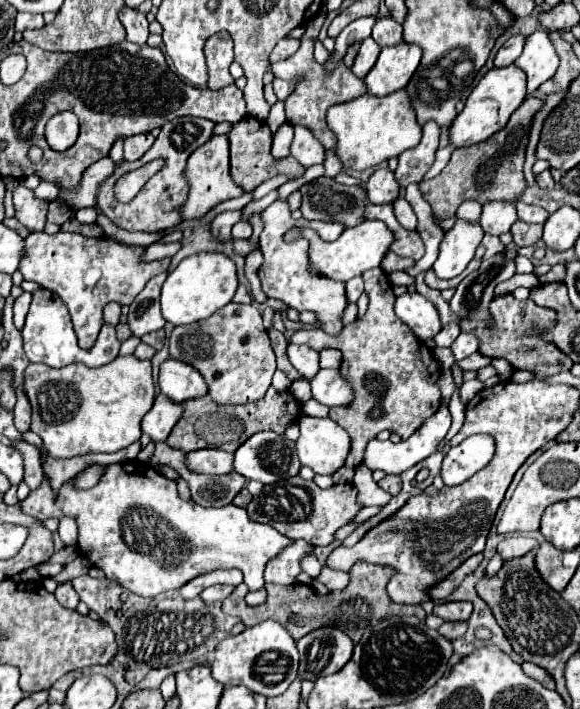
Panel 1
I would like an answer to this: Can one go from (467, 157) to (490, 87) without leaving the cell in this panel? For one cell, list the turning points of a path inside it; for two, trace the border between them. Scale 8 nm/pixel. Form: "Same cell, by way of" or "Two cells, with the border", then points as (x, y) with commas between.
Two cells, with the border (454, 148), (470, 147), (471, 145), (487, 141), (491, 135), (501, 131), (507, 125), (511, 115), (527, 97)

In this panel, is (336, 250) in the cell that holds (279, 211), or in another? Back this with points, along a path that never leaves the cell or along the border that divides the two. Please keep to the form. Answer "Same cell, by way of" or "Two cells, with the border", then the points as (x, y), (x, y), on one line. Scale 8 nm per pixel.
Two cells, with the border (285, 239), (285, 234), (294, 227), (313, 229), (323, 241), (328, 242), (336, 241), (343, 234), (343, 231)

